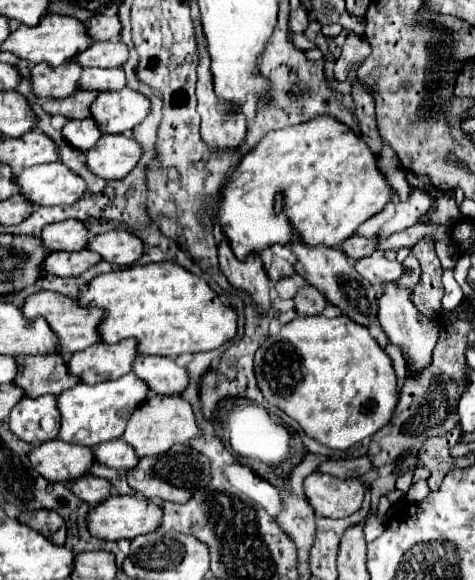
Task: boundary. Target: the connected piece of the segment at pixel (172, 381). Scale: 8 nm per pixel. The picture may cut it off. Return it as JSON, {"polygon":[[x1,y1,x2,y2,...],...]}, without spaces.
{"polygon":[[136,355,132,371,142,379,152,393,158,395,178,395,184,385,188,385,186,369,178,367,172,357,144,357]]}

